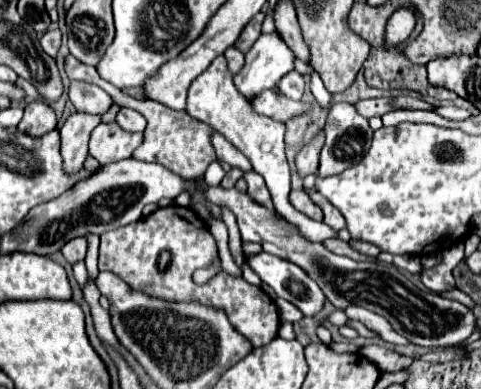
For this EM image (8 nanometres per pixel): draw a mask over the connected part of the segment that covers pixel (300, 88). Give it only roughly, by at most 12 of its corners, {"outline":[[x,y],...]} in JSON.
{"outline":[[286,73],[278,83],[282,95],[300,101],[304,75]]}

